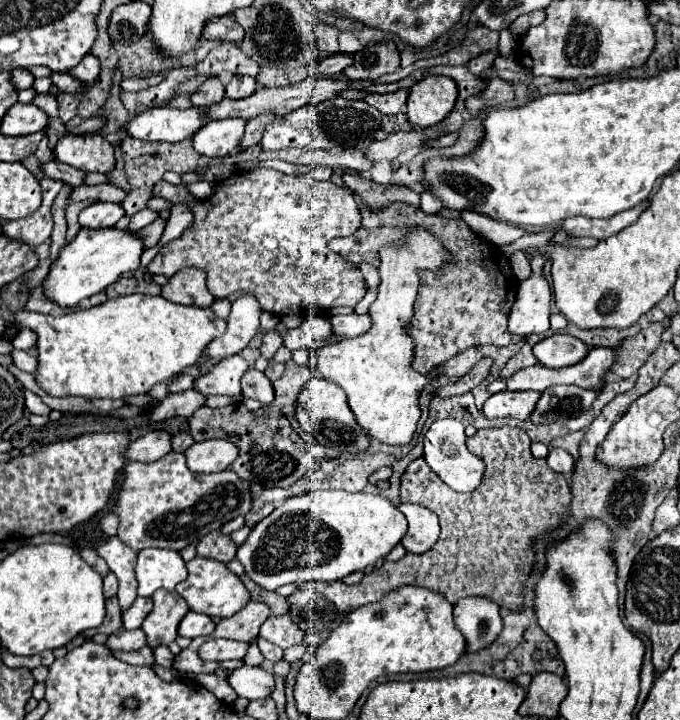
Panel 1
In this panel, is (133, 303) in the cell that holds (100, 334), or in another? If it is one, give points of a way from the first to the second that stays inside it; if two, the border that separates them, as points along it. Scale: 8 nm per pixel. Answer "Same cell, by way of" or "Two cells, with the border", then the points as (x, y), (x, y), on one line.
Same cell, by way of (119, 321)

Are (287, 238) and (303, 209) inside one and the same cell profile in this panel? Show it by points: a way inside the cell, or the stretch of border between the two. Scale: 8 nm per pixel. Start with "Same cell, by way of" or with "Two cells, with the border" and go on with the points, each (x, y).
Same cell, by way of (290, 224)

